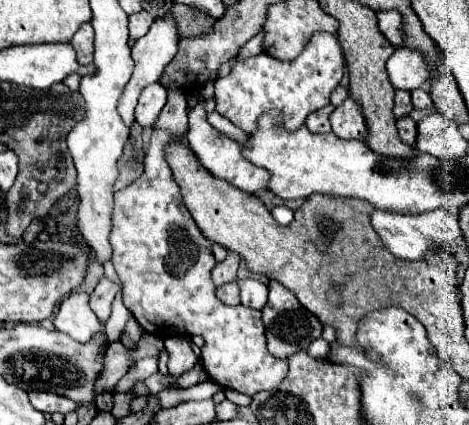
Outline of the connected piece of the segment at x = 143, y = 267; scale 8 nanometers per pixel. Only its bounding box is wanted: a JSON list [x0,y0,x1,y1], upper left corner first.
[110,89,288,395]

